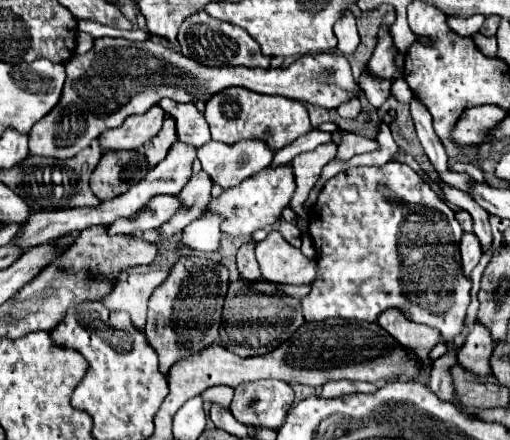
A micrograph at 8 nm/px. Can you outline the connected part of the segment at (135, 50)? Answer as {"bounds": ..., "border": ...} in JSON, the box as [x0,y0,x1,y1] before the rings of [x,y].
{"bounds":[29,39,357,159],"border":[[[95,39],[91,51],[75,55],[65,63],[67,81],[59,103],[33,125],[29,133],[29,151],[35,155],[51,155],[67,159],[77,155],[95,137],[111,127],[119,127],[129,115],[145,113],[159,99],[169,97],[179,103],[209,101],[213,93],[225,87],[247,87],[265,95],[281,95],[301,103],[337,109],[337,105],[357,95],[349,61],[343,55],[317,53],[303,55],[289,67],[281,69],[249,69],[249,67],[207,67],[163,41],[147,39],[143,43],[129,39]]]}

